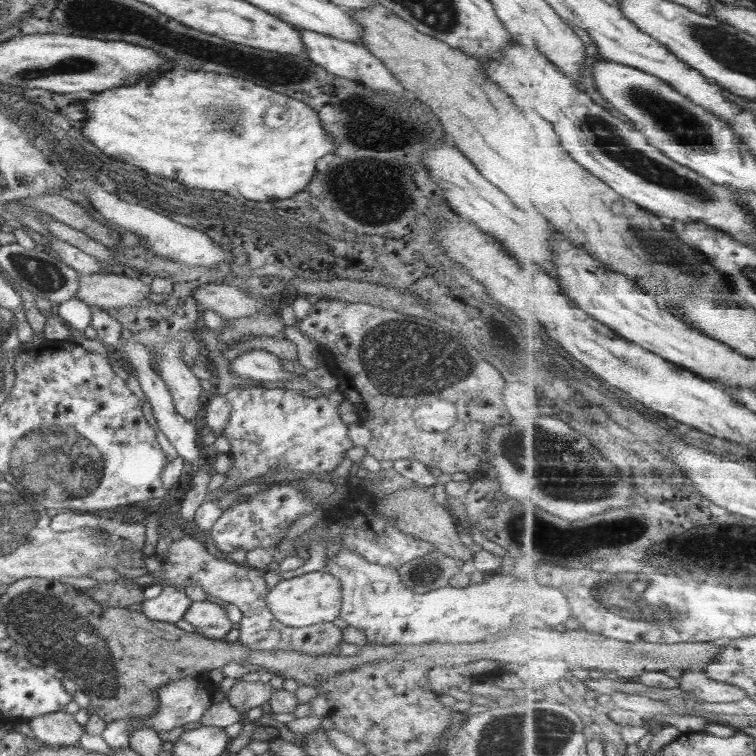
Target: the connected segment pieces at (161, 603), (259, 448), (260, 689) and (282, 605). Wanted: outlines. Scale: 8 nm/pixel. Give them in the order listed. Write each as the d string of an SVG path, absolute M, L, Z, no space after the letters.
M164 584L164 590L157 598L144 600L142 610L147 618L158 622L175 624L184 619L190 609L191 600L185 594L168 584Z
M232 387L225 398L231 412L223 435L232 446L230 454L234 458L226 473L228 479L221 486L225 494L234 494L240 486L254 484L256 478L274 476L274 470L298 470L321 475L324 480L335 479L330 472L342 464L346 450L355 446L348 437L348 425L338 414L344 400L342 392L330 391L328 395L310 398L296 389Z
M238 680L229 692L228 700L232 703L232 707L240 711L240 714L247 714L251 708L269 702L274 691L275 689L269 683Z
M312 571L290 579L282 579L270 590L267 608L281 624L300 629L322 622L333 622L342 609L342 585L333 574Z

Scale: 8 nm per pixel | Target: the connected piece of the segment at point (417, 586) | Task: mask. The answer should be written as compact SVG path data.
M436 550L402 564L398 572L406 588L417 594L425 594L448 586L450 578L458 574L464 564L463 560Z

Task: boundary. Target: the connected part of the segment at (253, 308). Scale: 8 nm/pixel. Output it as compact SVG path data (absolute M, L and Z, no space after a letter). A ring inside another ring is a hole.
M202 284L192 292L192 296L204 309L214 310L224 319L242 318L256 314L264 308L264 298L246 295L238 288L223 284Z

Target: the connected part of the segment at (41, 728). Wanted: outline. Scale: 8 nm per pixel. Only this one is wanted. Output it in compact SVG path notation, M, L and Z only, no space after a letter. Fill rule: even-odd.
M58 711L26 720L38 741L50 745L78 747L84 727L76 723L74 715Z

